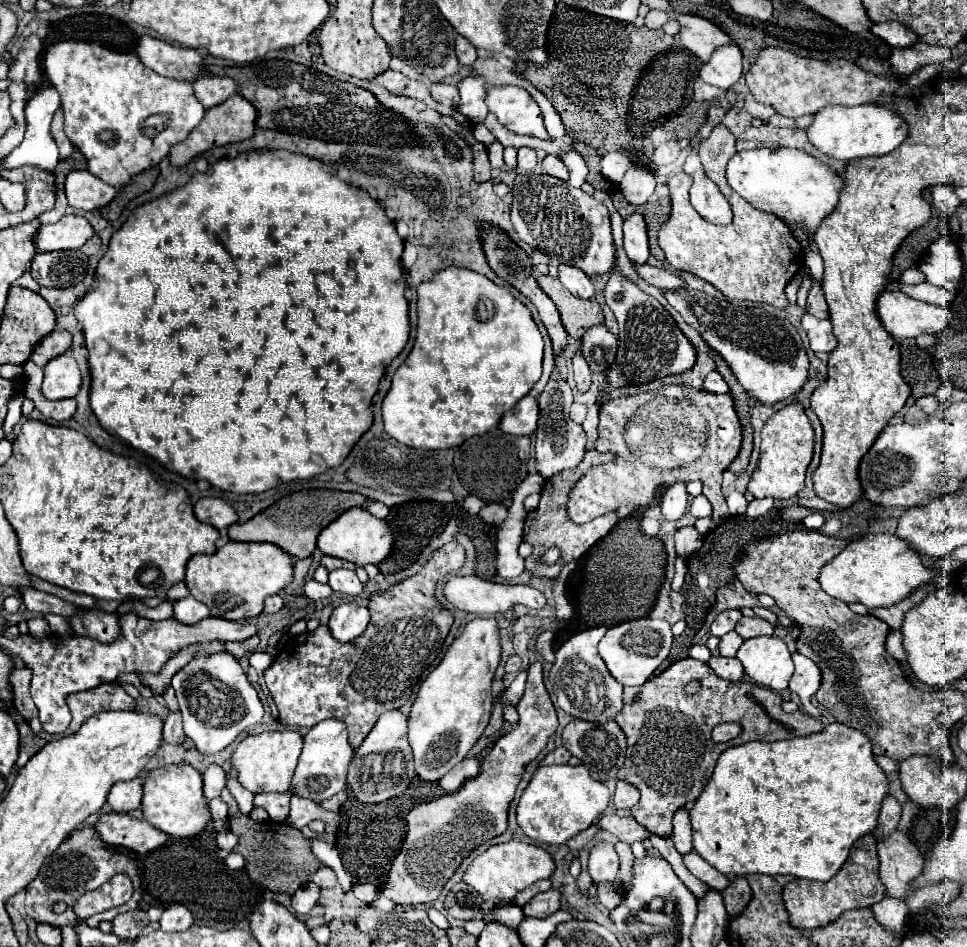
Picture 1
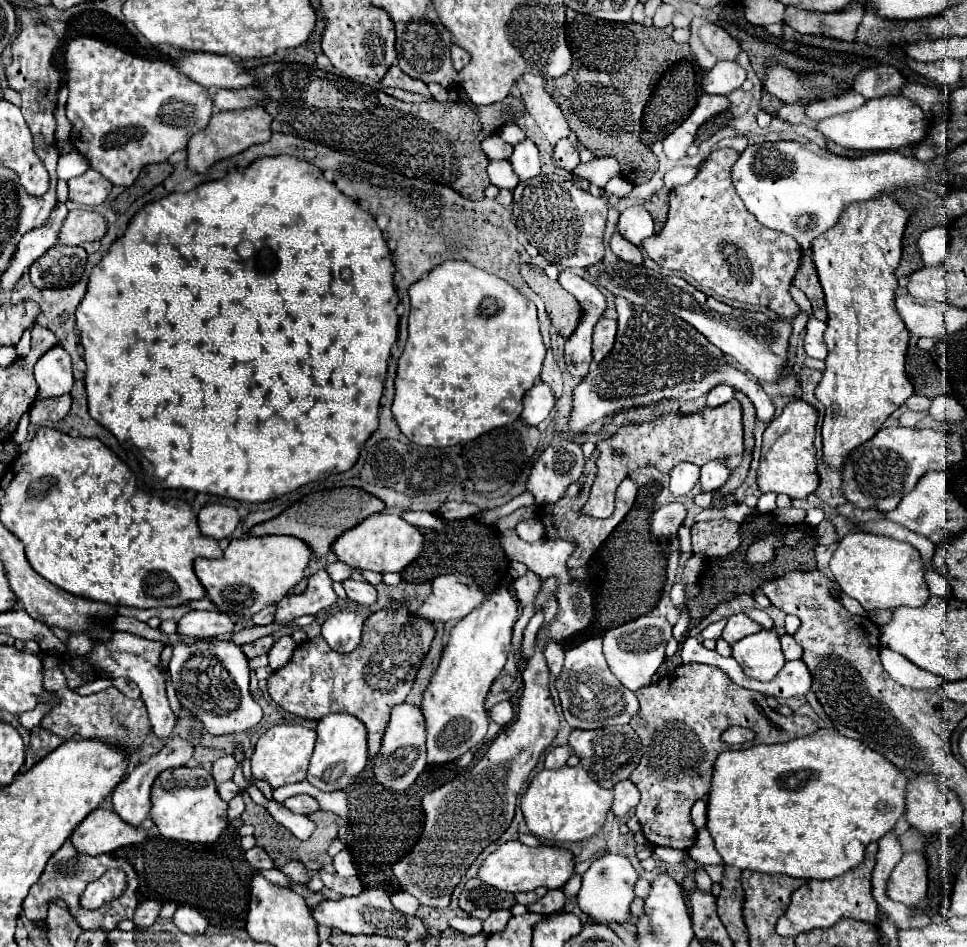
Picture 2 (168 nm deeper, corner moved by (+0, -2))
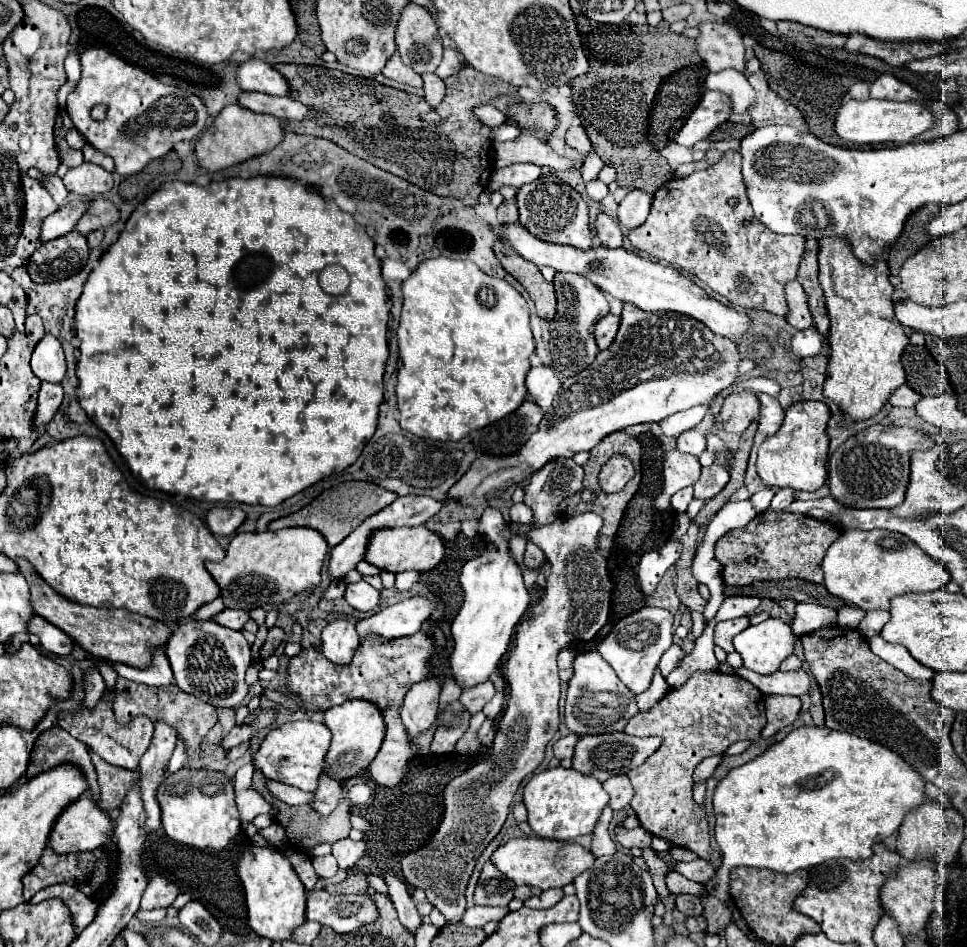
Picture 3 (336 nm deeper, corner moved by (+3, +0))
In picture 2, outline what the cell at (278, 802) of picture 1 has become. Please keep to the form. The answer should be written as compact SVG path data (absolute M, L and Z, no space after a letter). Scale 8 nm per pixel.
M306 794L286 798L282 802L282 806L288 808L290 812L294 812L294 814L312 814L312 812L318 810L318 802L312 796L306 796Z

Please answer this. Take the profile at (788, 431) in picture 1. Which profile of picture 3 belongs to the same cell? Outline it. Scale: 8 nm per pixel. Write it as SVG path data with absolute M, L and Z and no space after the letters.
M797 402L785 412L783 426L759 448L757 472L769 488L793 488L813 492L827 480L829 436L827 422L831 410L825 402Z

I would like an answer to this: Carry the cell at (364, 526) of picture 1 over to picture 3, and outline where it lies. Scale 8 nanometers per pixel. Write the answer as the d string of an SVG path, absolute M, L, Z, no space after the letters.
M413 526L413 528L389 528L385 532L379 532L373 536L369 542L369 554L365 554L367 562L375 564L381 570L389 572L405 572L405 570L417 570L417 572L427 572L433 570L445 556L445 544L443 540L427 530L425 526Z

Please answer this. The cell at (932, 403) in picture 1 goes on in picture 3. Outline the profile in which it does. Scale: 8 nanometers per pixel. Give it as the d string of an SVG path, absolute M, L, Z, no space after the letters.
M903 384L903 386L899 386L897 390L893 390L891 394L889 394L889 402L893 404L893 406L915 406L917 404L917 400L921 400L921 396L915 392L915 390L911 390L907 384Z

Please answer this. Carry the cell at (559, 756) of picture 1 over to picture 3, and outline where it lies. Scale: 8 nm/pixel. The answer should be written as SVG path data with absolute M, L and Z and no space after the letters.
M569 734L569 736L559 738L559 740L553 744L553 752L555 752L555 756L557 756L559 760L563 760L563 758L571 758L577 740L579 740L577 734Z

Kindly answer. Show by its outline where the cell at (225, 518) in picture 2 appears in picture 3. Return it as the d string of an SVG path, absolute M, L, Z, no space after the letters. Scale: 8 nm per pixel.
M213 508L207 514L207 526L215 536L231 536L245 522L247 514L239 508Z

